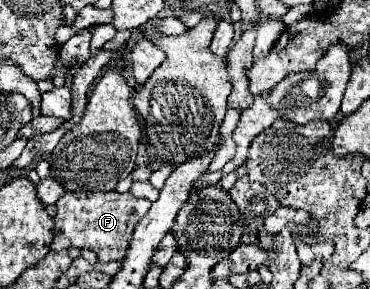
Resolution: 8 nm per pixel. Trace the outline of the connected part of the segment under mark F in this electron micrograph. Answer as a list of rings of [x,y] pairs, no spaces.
[[[65,193],[57,203],[53,241],[49,251],[61,251],[69,247],[91,249],[99,261],[121,261],[125,249],[131,243],[135,225],[141,221],[152,205],[147,199],[137,199],[131,193]]]

